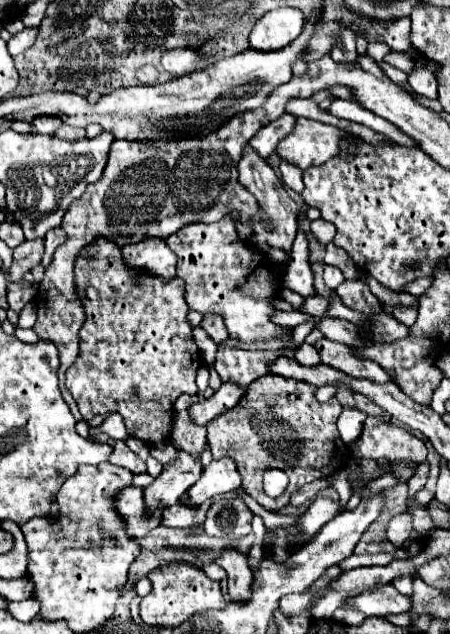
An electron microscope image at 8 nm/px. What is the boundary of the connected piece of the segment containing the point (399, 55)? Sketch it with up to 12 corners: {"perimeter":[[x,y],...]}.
{"perimeter":[[389,52],[383,62],[409,74],[413,58],[409,52]]}

